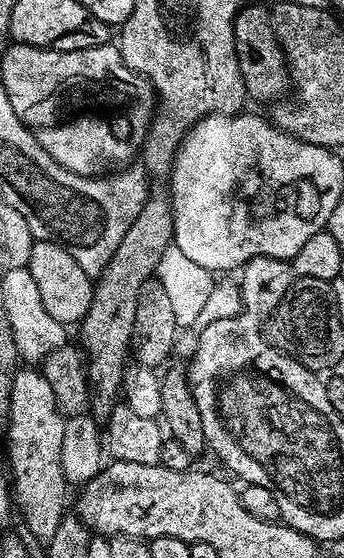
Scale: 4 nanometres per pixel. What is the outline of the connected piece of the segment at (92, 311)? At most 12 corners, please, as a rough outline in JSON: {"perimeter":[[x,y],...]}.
{"perimeter":[[151,194],[97,276],[80,324],[88,411],[120,399],[140,285],[171,247],[169,198]]}

